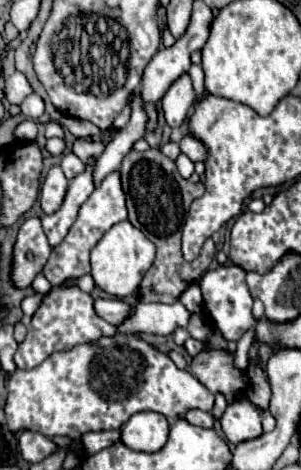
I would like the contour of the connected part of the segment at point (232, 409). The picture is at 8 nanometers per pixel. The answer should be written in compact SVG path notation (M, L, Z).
M249 400L231 402L225 408L219 422L227 440L233 444L239 444L239 442L245 442L263 434L261 414L255 410L255 406Z

